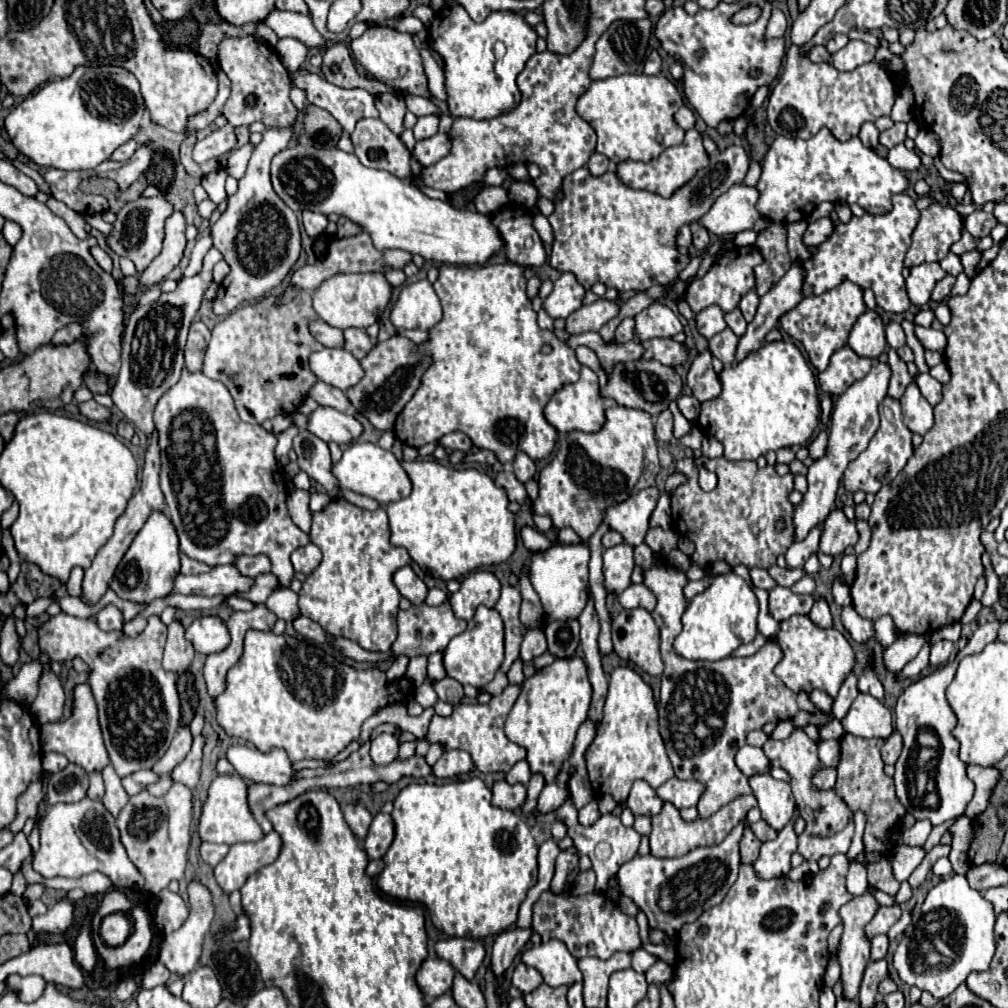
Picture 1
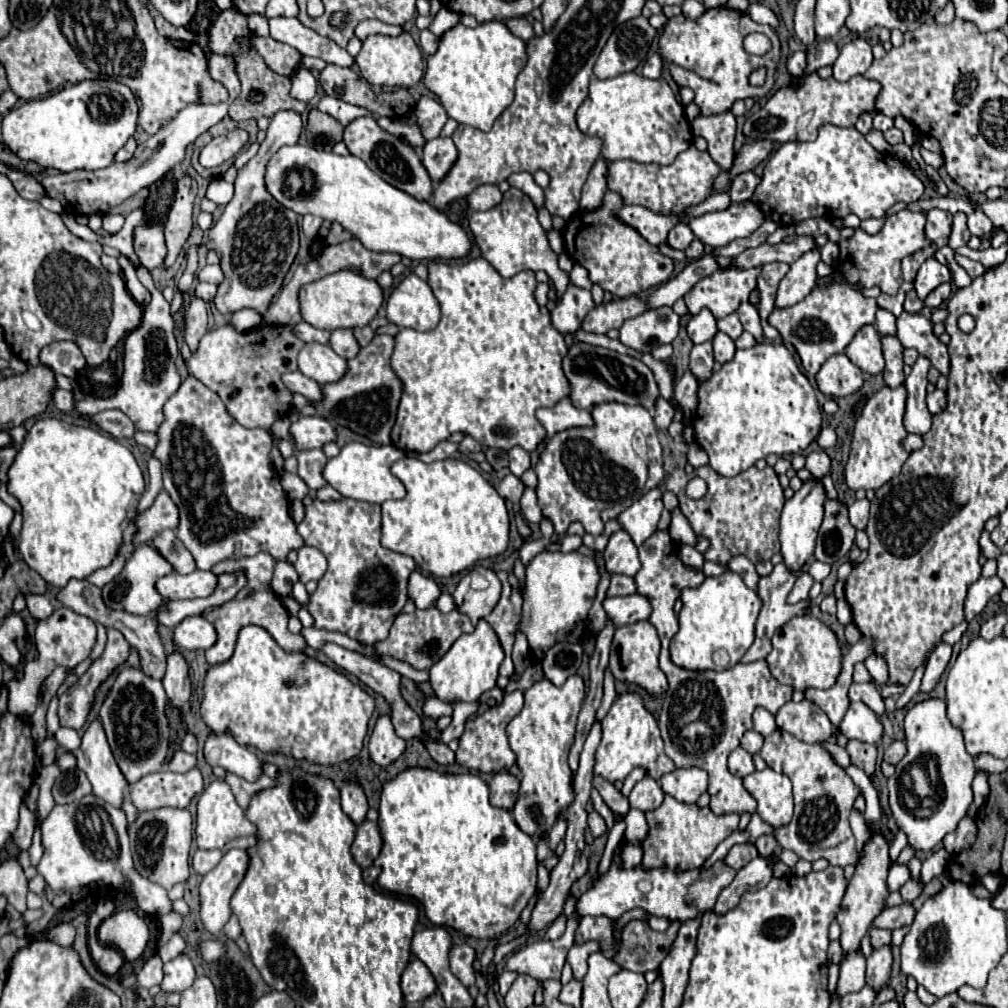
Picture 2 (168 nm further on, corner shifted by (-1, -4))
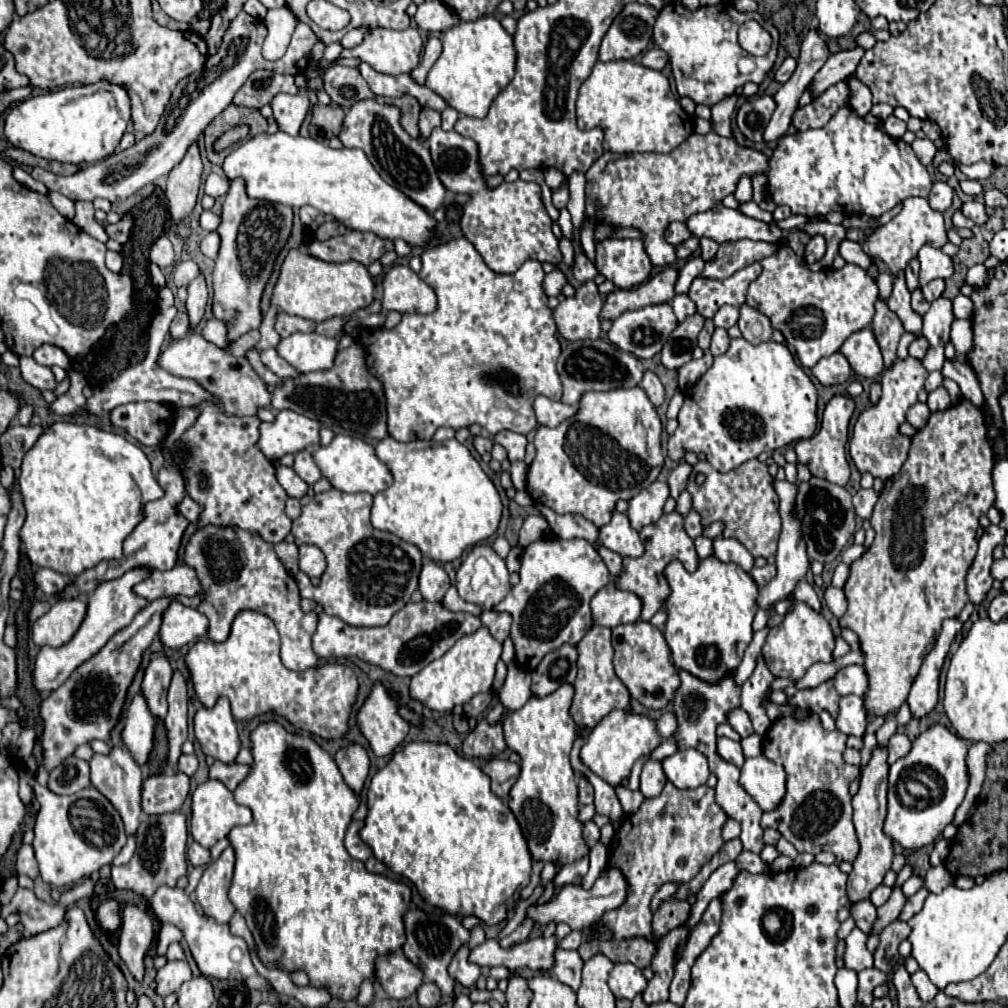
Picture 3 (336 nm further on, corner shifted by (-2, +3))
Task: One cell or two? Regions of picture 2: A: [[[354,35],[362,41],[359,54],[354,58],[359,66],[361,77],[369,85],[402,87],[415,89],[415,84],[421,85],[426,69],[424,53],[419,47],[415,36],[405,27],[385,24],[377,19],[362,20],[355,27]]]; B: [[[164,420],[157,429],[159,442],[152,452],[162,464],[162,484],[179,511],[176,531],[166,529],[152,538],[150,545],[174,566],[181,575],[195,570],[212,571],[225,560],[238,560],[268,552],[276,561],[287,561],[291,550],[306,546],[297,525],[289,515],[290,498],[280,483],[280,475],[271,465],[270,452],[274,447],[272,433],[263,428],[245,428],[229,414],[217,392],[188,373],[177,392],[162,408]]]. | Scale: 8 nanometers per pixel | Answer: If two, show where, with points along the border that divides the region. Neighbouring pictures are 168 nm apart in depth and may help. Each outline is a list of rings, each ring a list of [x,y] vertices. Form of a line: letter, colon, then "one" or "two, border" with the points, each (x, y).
A: two, border (406, 31), (396, 36), (376, 33), (368, 35), (361, 40)
B: two, border (175, 531), (176, 537), (194, 559), (197, 569)

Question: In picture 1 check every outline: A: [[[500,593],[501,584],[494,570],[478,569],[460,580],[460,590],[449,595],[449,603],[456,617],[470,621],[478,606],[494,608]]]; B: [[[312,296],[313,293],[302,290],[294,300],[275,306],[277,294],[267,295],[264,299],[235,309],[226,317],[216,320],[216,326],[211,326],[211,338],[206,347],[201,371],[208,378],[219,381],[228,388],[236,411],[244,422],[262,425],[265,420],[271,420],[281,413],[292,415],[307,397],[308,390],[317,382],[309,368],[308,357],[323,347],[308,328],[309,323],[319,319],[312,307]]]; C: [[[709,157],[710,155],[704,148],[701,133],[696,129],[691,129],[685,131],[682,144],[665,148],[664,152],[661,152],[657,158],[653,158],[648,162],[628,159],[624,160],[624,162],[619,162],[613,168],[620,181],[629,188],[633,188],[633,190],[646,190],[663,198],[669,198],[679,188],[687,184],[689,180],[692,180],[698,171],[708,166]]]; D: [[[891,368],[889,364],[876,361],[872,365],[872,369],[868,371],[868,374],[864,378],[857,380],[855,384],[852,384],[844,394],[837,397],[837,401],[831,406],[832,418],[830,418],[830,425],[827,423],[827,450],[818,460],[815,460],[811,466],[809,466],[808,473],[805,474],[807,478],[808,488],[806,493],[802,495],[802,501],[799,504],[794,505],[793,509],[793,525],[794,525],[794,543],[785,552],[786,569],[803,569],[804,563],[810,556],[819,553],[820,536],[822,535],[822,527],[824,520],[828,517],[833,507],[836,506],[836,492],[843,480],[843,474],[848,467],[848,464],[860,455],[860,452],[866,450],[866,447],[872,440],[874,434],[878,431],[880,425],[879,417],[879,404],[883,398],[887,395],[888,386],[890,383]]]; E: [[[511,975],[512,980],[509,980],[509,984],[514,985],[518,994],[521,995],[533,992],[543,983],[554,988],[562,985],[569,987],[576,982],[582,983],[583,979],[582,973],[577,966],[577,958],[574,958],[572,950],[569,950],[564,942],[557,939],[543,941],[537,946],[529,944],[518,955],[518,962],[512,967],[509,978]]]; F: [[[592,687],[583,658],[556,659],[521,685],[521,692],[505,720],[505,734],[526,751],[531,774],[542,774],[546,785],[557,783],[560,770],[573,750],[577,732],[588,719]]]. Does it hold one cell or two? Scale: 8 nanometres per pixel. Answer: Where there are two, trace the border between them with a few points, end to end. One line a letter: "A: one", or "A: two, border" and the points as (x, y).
A: one
B: one
C: one
D: two, border (822, 525), (816, 525), (802, 540), (794, 541)
E: two, border (518, 962), (533, 967), (539, 973), (543, 982)
F: one

